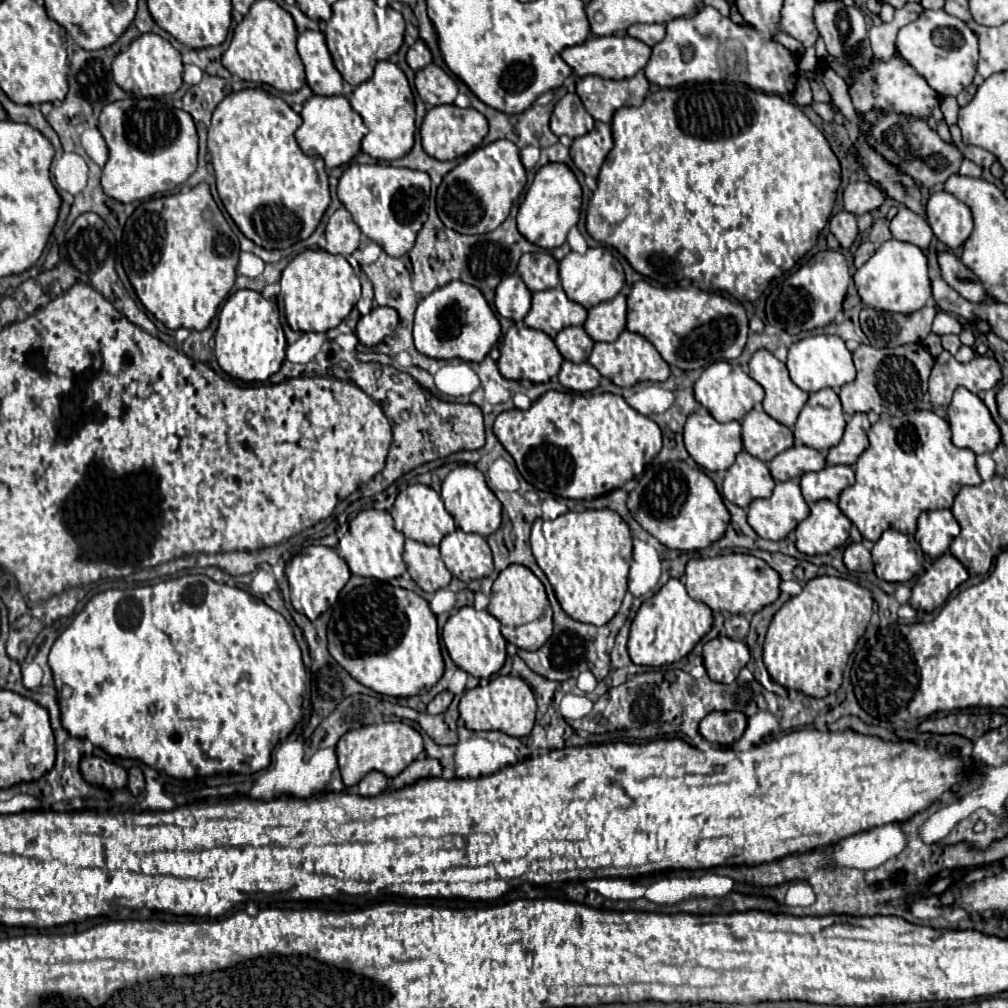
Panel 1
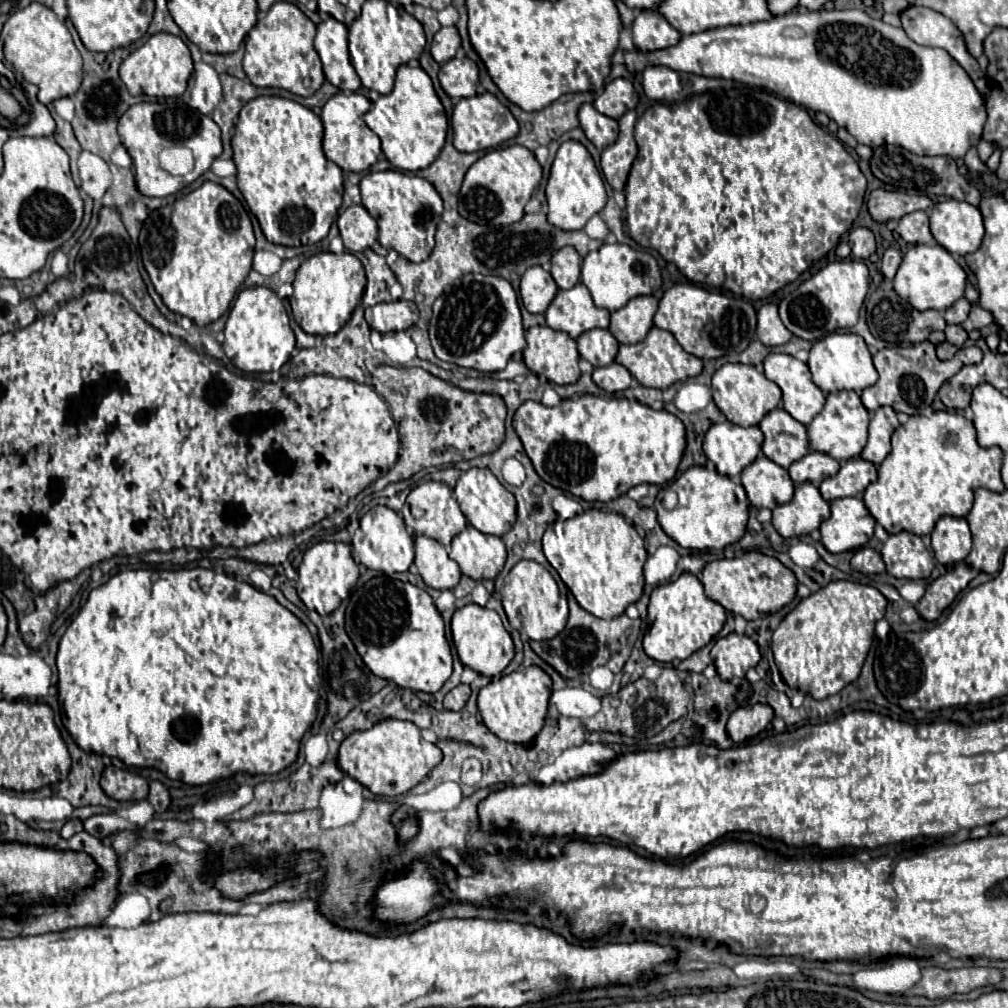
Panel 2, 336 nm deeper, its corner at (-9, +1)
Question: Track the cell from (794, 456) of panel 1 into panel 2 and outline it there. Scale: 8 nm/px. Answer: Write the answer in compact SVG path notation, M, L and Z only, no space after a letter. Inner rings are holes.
M817 451L807 453L805 457L791 463L789 467L789 475L795 483L809 481L813 485L819 485L823 483L823 479L837 475L837 471L839 471L839 461L835 461L833 457L825 453L817 453Z

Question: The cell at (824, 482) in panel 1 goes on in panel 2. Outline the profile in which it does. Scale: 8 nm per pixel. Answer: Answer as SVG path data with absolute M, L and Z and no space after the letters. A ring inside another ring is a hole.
M853 457L841 465L835 477L825 479L819 489L823 499L827 501L833 501L839 497L863 497L865 487L875 479L877 479L875 465L867 463L861 457Z

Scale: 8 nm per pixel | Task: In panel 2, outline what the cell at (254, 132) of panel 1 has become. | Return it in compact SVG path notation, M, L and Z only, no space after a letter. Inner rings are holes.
M257 97L239 113L231 139L237 185L271 243L289 247L313 245L329 233L341 207L343 173L325 157L321 141L321 119L291 99Z

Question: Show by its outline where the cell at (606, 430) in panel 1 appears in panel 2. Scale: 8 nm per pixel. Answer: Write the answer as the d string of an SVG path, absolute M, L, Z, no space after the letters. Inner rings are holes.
M581 395L555 407L525 401L513 427L537 475L585 501L611 501L641 483L669 483L685 451L685 425L669 411L655 411L625 397Z

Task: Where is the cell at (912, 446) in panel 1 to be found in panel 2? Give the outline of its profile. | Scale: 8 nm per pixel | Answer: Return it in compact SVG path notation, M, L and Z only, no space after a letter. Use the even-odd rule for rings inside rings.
M935 411L931 417L913 415L893 433L891 445L891 453L879 467L879 479L865 489L863 497L867 509L877 519L877 523L885 527L887 533L911 531L915 535L929 535L943 515L967 517L973 507L973 493L977 487L985 487L993 493L1005 491L1005 485L1001 481L1003 451L999 447L979 447L975 425L957 411Z

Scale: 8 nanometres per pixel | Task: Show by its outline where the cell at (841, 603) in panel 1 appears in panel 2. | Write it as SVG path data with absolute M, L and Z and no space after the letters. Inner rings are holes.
M831 581L801 603L779 623L773 633L771 649L781 677L791 689L801 689L813 699L825 699L853 683L869 653L875 623L887 609L885 595L871 587L851 581Z

